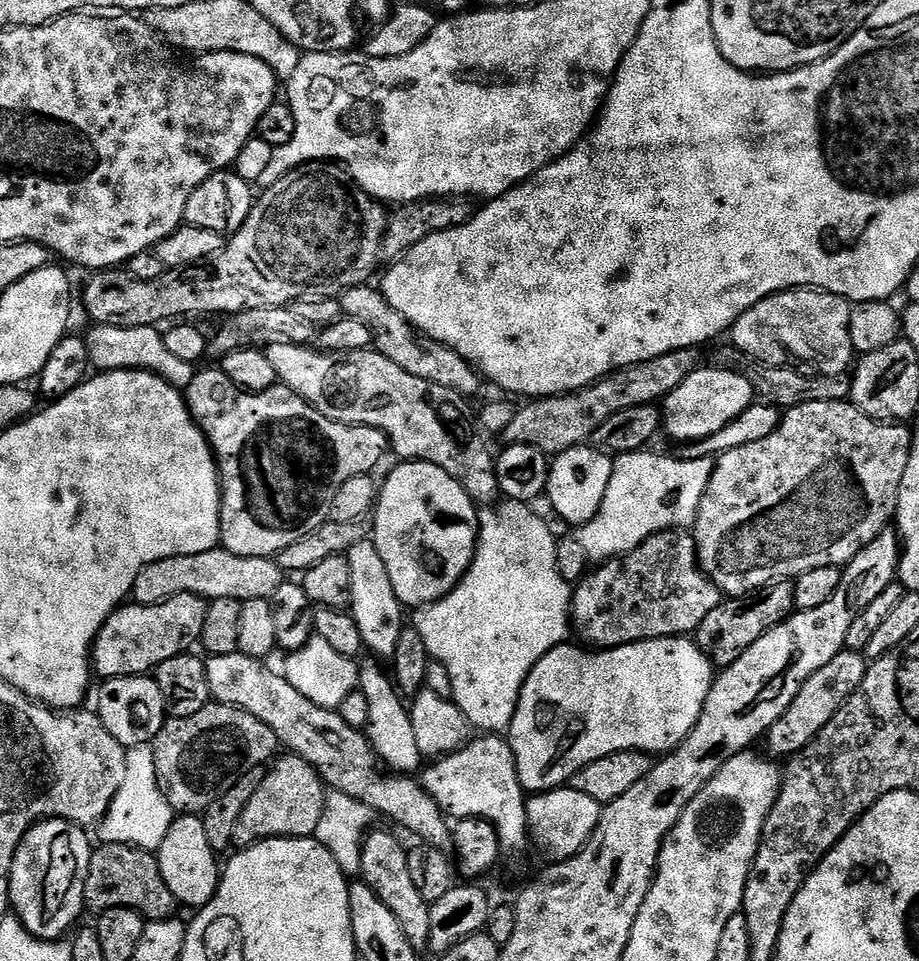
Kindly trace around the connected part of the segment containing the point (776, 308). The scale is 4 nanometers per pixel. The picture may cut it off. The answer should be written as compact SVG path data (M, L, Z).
M792 288L788 292L762 298L762 302L750 306L750 310L746 310L746 314L732 324L731 343L748 356L760 356L763 352L776 352L779 348L788 347L798 359L804 360L809 348L814 355L832 364L851 365L854 357L853 311L853 305L834 292L822 292L818 288Z

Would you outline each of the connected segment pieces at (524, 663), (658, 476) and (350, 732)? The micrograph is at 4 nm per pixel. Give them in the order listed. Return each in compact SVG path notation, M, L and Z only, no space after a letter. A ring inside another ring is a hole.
M504 502L499 506L484 506L479 509L480 517L480 538L476 542L476 557L472 559L472 566L468 573L460 579L460 584L451 592L446 594L441 600L435 600L433 604L422 604L415 609L412 618L410 616L411 627L422 634L422 642L426 642L428 655L433 661L439 662L449 671L452 679L453 694L451 699L462 710L462 714L467 718L469 725L473 729L481 728L479 731L484 734L504 734L507 733L512 719L516 713L516 707L520 701L520 691L522 690L530 670L534 670L536 663L542 659L550 650L554 650L559 644L565 643L569 639L570 632L570 609L574 604L574 588L565 577L560 574L558 558L556 557L557 533L552 533L552 528L536 512L531 512L529 505L524 502Z
M641 450L621 453L612 467L612 485L598 514L583 525L582 539L589 561L596 564L619 559L654 533L686 530L696 523L706 486L715 468L713 457L689 460Z
M239 650L230 654L209 655L207 659L208 690L215 703L241 708L266 722L276 732L281 745L289 744L295 755L316 768L329 789L346 792L358 802L372 807L381 817L397 820L414 835L428 840L424 842L429 845L441 850L449 847L450 824L447 824L445 813L424 785L408 774L380 772L377 753L367 735L361 729L350 726L339 711L310 702L310 698L303 696L287 676L277 669L276 673L274 669L267 668L263 659Z

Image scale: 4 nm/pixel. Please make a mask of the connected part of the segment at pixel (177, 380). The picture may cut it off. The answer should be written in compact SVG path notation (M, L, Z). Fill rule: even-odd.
M98 324L89 329L89 332L86 332L86 339L93 369L117 372L122 368L131 368L141 372L153 372L168 384L181 390L188 388L190 382L194 382L198 371L197 365L184 362L182 358L173 354L166 346L164 332L159 327L123 328L122 326Z

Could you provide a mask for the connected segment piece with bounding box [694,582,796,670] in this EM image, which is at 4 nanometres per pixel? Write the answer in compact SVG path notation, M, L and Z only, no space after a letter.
M773 582L767 584L764 588L757 588L755 592L750 592L746 596L721 599L720 604L714 606L714 610L710 610L710 614L706 614L706 619L702 622L702 626L696 628L694 639L713 665L717 669L723 670L730 667L738 658L742 658L742 654L746 650L750 650L750 646L754 646L754 642L758 642L758 638L762 638L762 634L766 634L771 628L778 626L783 620L787 620L795 608L795 583Z

